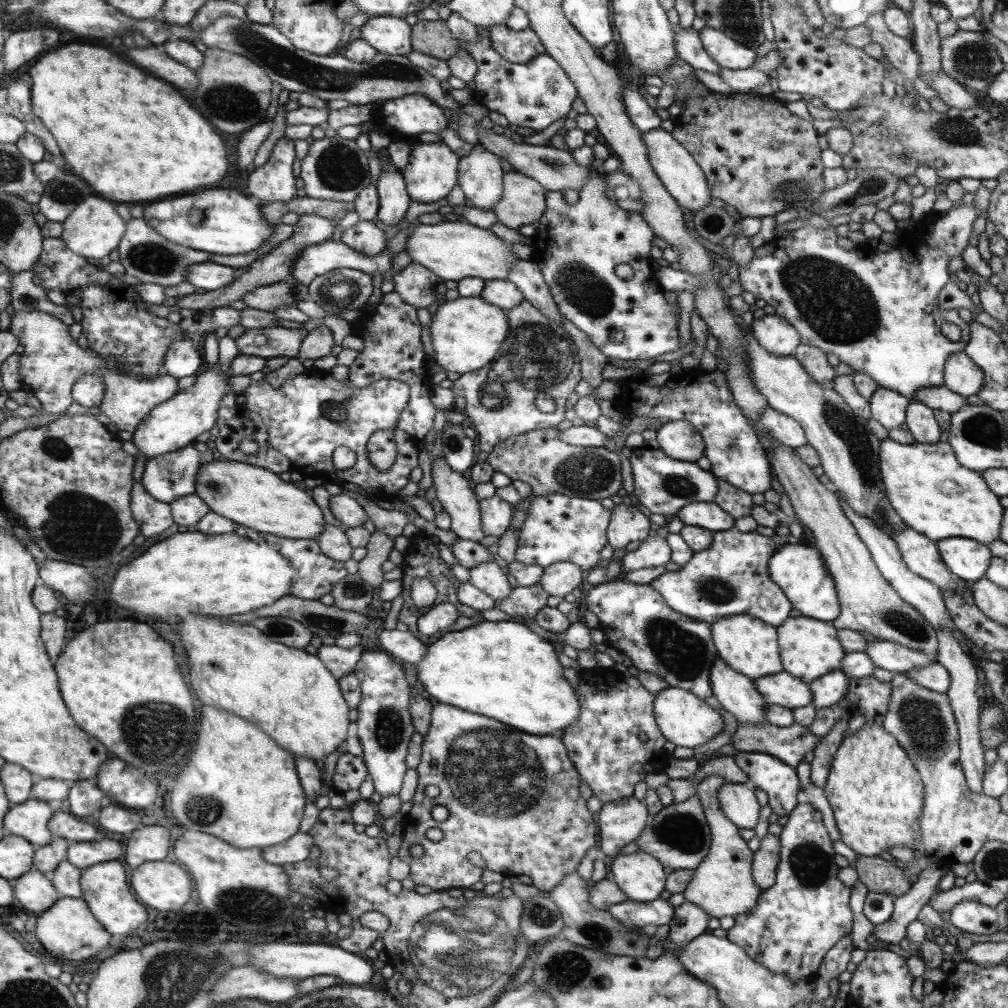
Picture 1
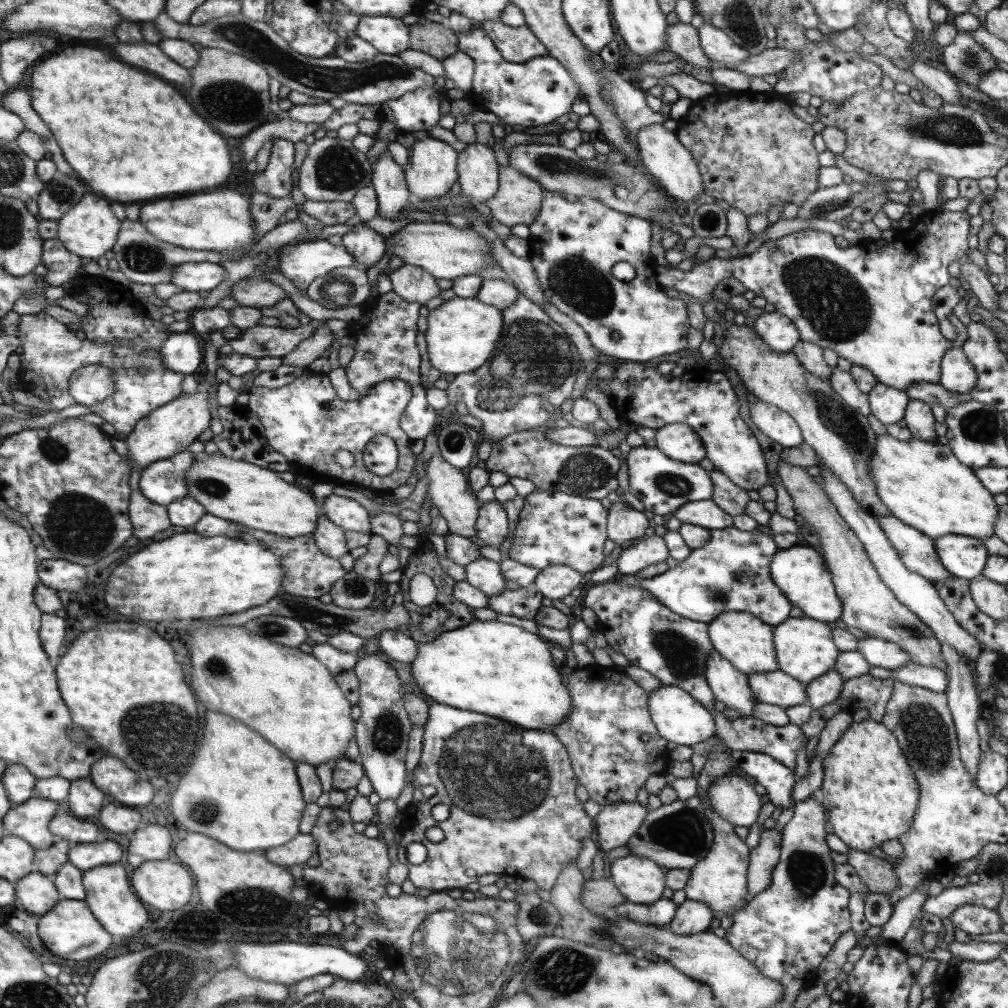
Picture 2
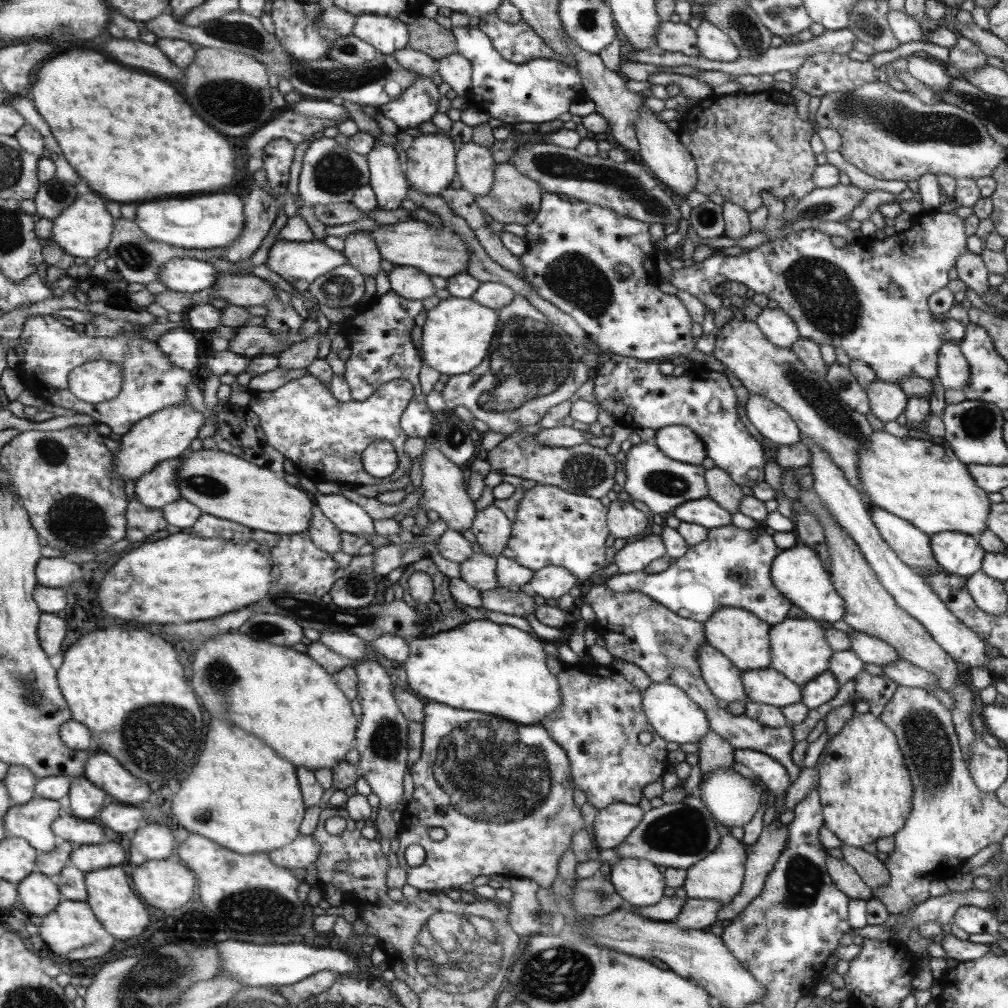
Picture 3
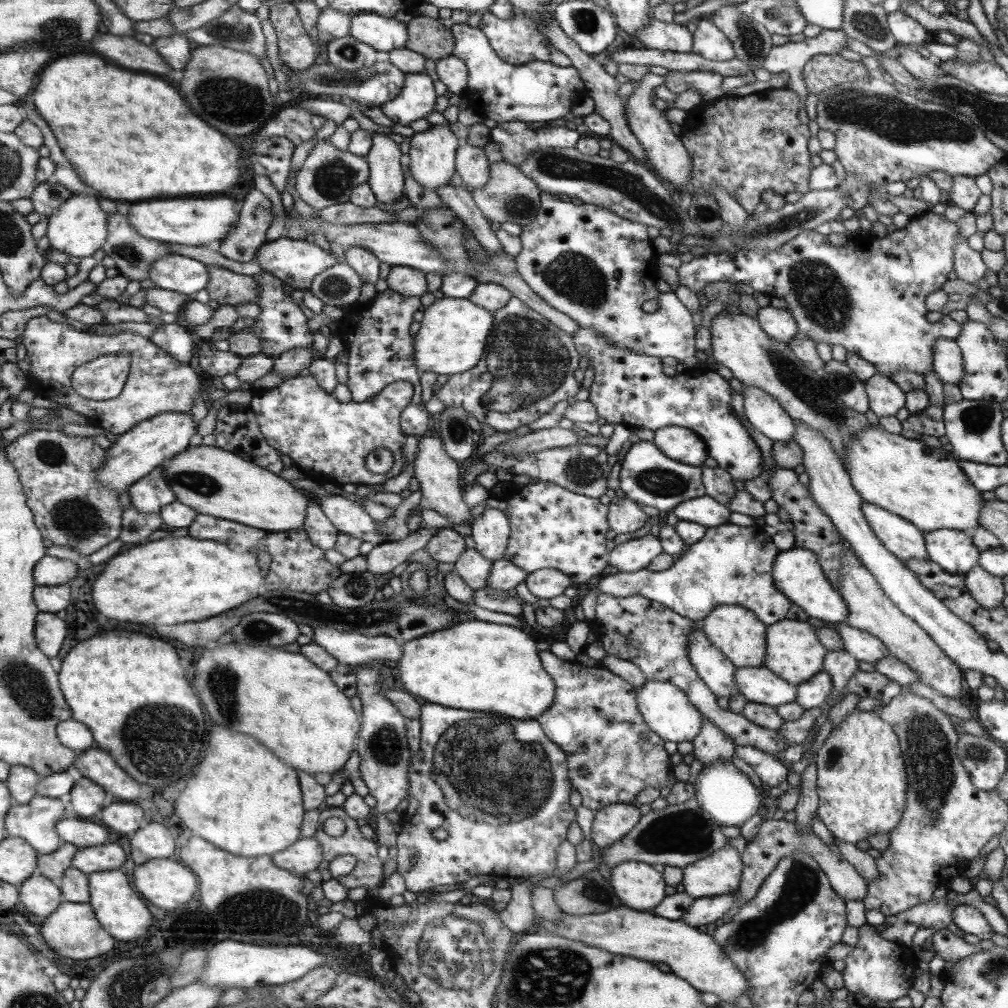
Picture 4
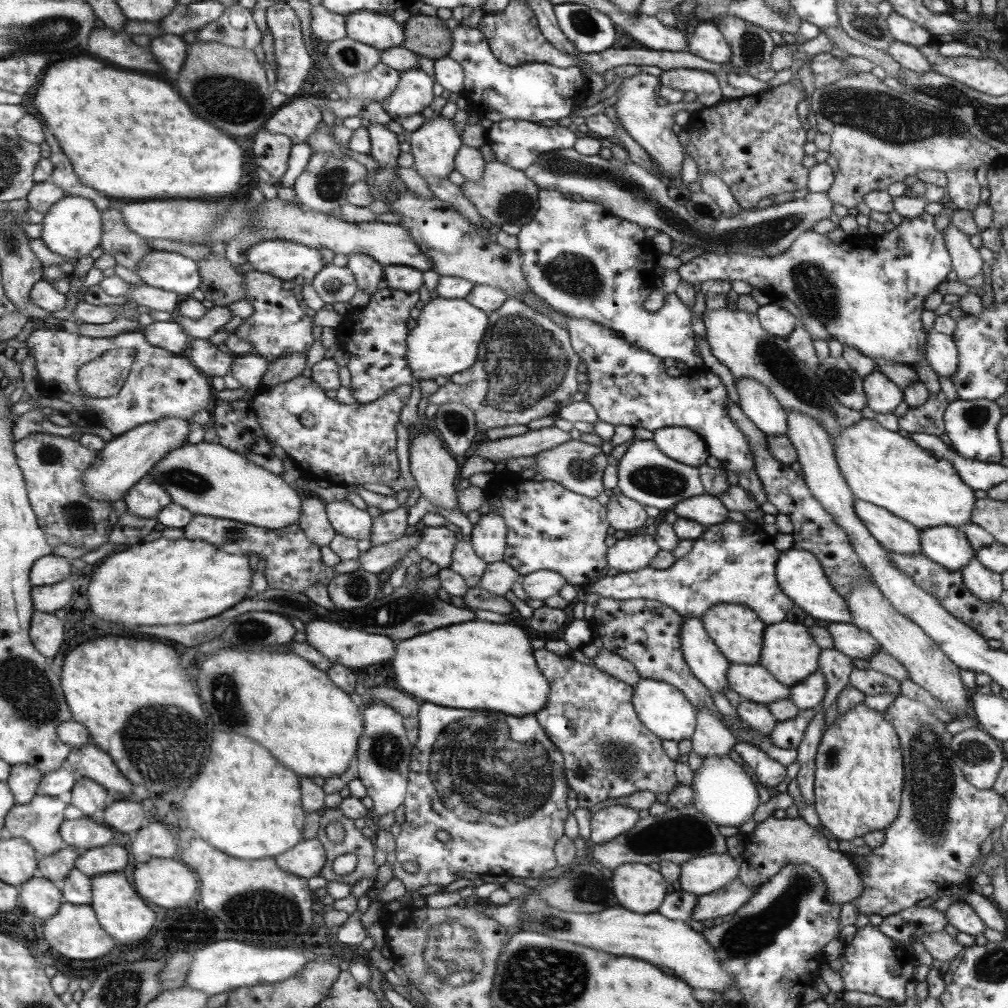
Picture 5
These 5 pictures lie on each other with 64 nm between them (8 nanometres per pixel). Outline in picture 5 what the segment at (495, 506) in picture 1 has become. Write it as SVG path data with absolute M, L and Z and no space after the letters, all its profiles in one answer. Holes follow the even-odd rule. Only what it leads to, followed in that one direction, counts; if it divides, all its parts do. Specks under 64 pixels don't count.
M491 511L481 515L470 531L470 544L473 552L485 564L502 560L505 539L505 523L498 514Z

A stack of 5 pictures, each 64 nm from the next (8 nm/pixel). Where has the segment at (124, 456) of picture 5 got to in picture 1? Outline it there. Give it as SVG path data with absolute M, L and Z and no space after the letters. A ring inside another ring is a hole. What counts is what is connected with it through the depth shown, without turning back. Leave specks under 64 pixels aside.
M217 365L214 367L208 367L205 371L195 377L195 383L191 387L187 387L181 392L178 392L171 399L166 400L164 403L158 404L153 407L149 412L147 418L141 420L139 426L131 434L131 444L137 448L138 457L143 458L147 461L150 458L164 455L167 452L173 452L180 448L187 447L189 444L195 442L195 437L199 436L199 433L209 430L213 425L216 424L218 418L218 405L226 390L230 390L228 385L228 378L231 377L230 371L229 376L224 375L217 369Z

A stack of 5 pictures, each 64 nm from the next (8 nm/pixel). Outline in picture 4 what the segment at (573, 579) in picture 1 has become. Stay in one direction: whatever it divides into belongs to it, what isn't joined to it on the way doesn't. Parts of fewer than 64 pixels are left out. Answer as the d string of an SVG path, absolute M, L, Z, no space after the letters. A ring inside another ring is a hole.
M543 568L526 574L524 583L527 590L529 590L535 598L548 599L563 594L563 590L565 590L567 586L573 585L567 576L553 568Z

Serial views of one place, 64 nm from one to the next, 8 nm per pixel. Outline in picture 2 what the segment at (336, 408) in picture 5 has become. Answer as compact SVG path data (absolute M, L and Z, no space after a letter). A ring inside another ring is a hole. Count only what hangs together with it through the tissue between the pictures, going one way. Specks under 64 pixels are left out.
M307 370L293 382L267 390L259 386L247 385L250 411L253 411L264 426L268 445L288 460L304 477L325 478L334 483L348 483L372 492L385 494L399 486L411 476L415 456L409 452L407 434L399 428L399 416L404 414L407 402L412 398L412 385L408 381L389 379L377 383L367 396L349 402L339 402L327 375ZM386 434L395 443L399 453L395 470L385 476L375 476L363 466L362 452L373 436ZM337 450L347 450L353 455L353 465L341 467L333 454Z

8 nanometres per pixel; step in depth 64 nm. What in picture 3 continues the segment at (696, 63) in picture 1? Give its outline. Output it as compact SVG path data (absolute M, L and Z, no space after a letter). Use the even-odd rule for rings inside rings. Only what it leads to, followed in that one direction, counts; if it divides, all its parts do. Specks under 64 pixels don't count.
M660 21L659 27L656 28L654 45L659 50L697 56L699 55L699 49L696 48L696 44L696 34L687 23Z

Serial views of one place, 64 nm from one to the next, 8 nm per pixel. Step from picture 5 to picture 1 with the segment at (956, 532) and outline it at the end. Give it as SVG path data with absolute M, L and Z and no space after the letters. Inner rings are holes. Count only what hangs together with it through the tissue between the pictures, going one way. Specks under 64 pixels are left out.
M961 537L937 541L936 547L949 572L969 584L985 576L993 557L988 545Z

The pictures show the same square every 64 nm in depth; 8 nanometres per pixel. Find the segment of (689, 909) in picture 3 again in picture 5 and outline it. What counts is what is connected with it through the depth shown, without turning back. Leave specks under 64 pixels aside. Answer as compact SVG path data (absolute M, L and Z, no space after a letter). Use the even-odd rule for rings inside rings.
M739 877L733 879L719 891L698 896L696 907L692 912L692 919L701 922L702 920L713 920L717 916L732 914L748 902L758 887L750 889L740 881Z

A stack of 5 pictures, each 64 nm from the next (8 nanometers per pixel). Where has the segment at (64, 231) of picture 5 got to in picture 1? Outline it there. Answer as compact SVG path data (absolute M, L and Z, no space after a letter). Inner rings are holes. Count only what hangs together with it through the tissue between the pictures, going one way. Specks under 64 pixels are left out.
M100 196L87 198L62 224L65 227L62 240L74 253L87 260L92 258L98 261L105 256L109 257L109 254L121 244L125 232L125 222L117 214L117 204Z

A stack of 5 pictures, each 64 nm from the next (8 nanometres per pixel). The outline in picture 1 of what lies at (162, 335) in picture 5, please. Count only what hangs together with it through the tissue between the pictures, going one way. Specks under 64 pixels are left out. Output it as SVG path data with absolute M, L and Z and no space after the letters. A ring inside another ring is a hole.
M191 337L173 340L173 344L169 344L164 356L163 372L178 379L183 376L191 376L199 368L201 361L198 347L196 343L193 343Z

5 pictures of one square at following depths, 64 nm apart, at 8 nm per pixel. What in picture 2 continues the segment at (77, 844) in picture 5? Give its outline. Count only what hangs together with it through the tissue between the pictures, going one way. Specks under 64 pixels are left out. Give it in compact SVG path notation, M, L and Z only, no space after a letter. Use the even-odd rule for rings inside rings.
M62 810L52 821L50 830L57 839L65 839L72 844L89 844L99 840L99 828L91 822L73 818L69 810Z

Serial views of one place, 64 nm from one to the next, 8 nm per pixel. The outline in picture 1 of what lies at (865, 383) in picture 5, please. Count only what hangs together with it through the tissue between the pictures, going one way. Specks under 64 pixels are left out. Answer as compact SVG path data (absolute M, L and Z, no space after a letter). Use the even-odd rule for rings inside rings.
M878 386L869 397L868 403L870 417L888 431L904 422L910 401L901 393Z

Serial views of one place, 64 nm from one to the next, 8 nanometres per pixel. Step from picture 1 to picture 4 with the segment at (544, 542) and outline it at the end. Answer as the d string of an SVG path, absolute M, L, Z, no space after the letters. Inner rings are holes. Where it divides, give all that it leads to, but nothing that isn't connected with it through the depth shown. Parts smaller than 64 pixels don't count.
M531 481L523 488L518 489L511 484L509 492L504 497L499 497L507 502L507 508L503 511L508 518L510 533L503 559L517 565L526 574L537 570L557 569L568 577L575 585L589 582L589 578L597 576L607 566L607 548L605 548L605 534L607 534L607 523L605 514L608 514L608 506L599 504L597 499L569 492L551 483Z

